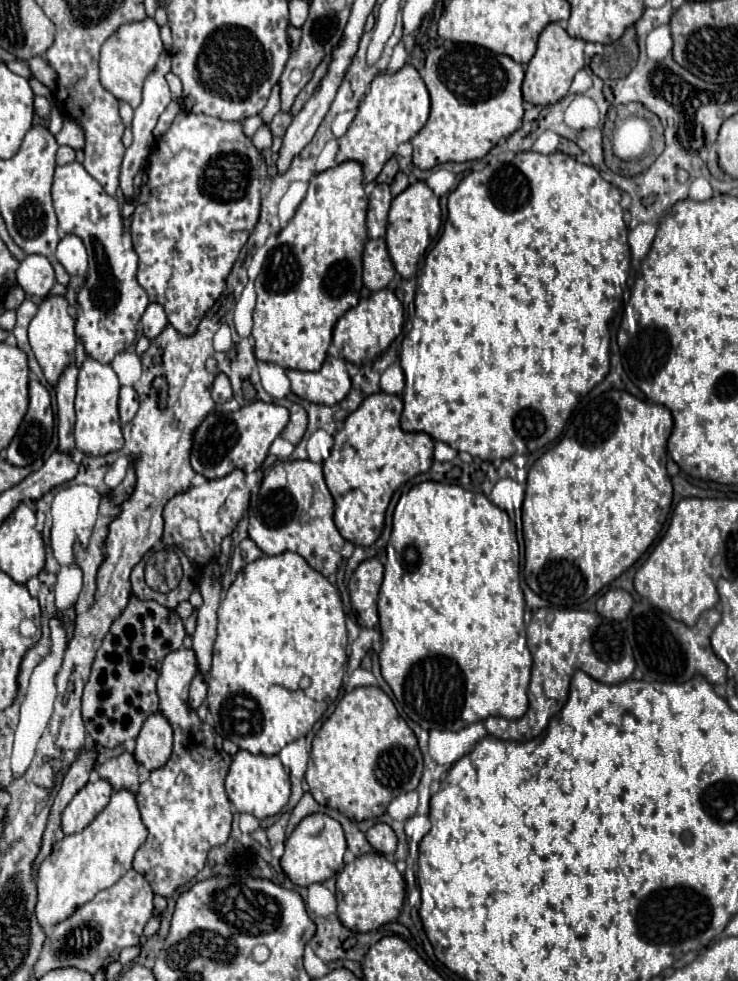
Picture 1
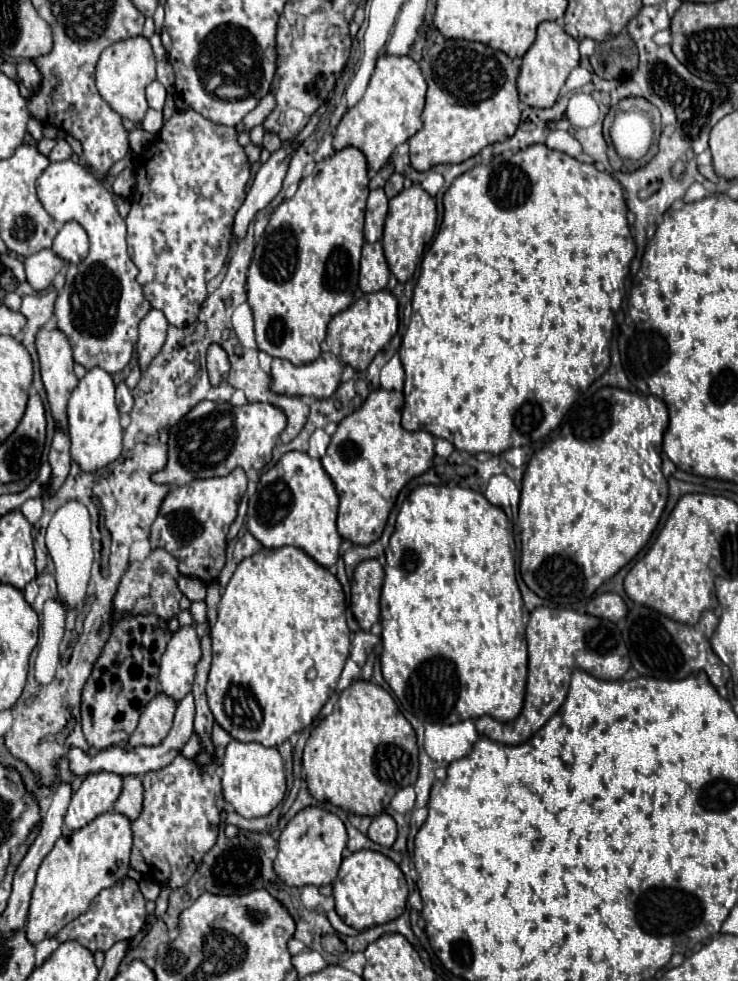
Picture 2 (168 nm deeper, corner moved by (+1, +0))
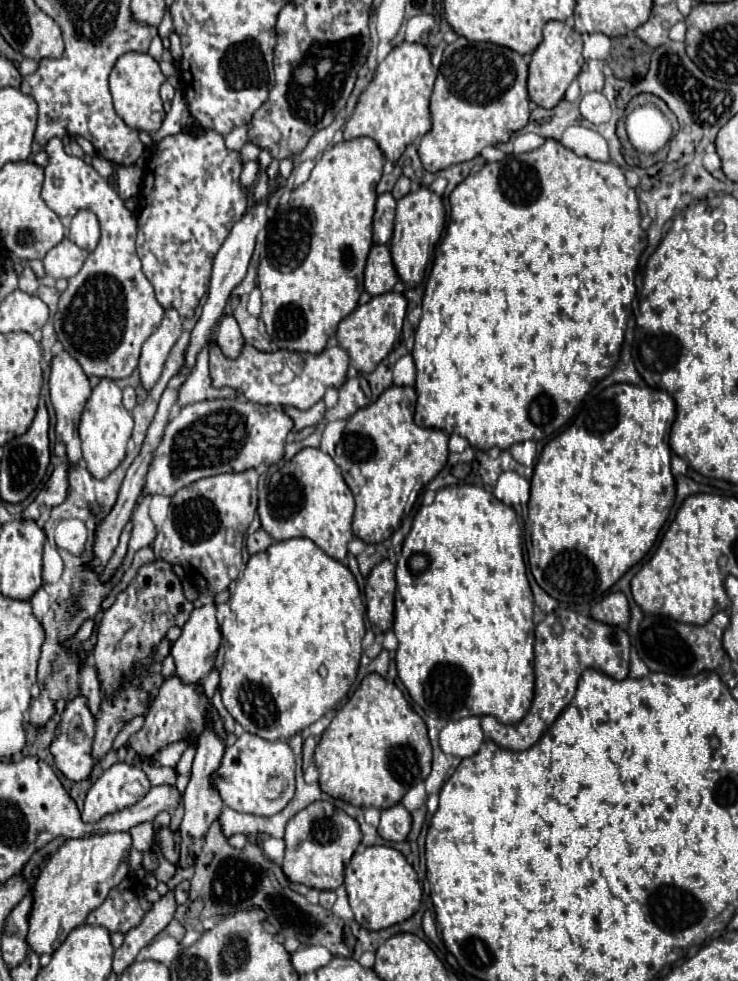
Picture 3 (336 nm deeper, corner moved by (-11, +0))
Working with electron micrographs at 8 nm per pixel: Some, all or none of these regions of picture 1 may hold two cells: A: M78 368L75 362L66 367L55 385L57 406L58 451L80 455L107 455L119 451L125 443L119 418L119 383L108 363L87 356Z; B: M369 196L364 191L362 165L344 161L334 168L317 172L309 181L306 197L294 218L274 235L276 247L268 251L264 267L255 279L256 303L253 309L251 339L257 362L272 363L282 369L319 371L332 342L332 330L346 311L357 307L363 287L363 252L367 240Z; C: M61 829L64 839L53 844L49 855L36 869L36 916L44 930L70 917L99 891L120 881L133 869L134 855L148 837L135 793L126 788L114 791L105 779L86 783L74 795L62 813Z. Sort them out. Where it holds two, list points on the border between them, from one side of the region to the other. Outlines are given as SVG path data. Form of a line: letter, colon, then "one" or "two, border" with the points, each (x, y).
A: two, border (79, 368), (74, 395), (73, 432), (74, 449), (76, 452)
B: one
C: two, border (113, 790), (107, 803), (82, 830), (65, 835)

